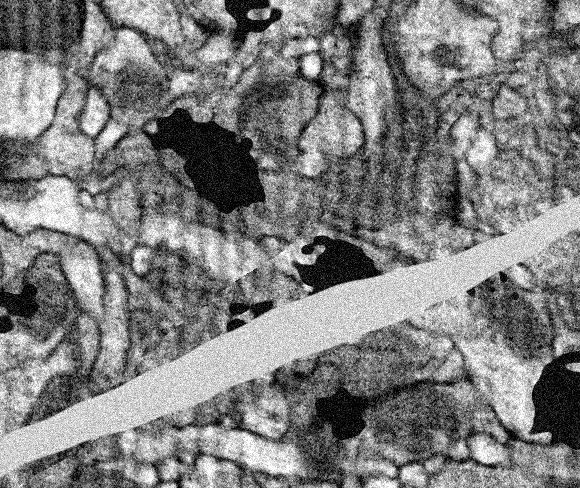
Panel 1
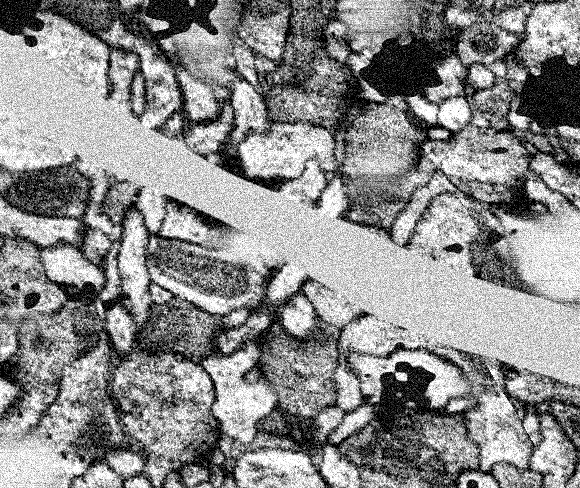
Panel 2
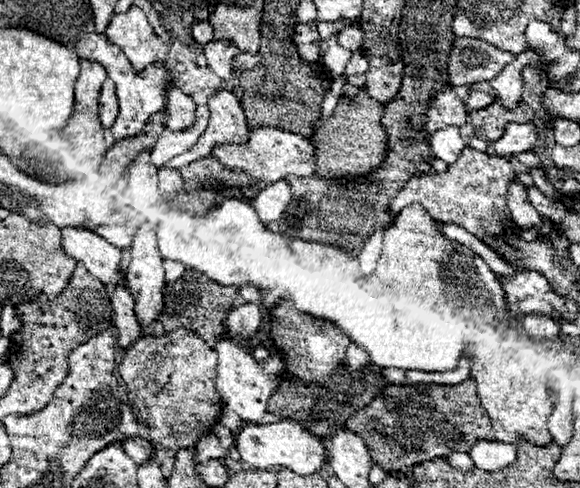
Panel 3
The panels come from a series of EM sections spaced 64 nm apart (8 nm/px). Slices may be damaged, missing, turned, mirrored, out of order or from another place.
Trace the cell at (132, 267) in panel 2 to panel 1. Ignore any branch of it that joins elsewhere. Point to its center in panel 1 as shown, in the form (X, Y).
(115, 347)

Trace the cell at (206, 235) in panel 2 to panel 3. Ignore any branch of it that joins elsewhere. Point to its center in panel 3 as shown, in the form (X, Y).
(172, 185)

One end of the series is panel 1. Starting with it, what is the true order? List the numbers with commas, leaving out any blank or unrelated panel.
1, 3, 2

